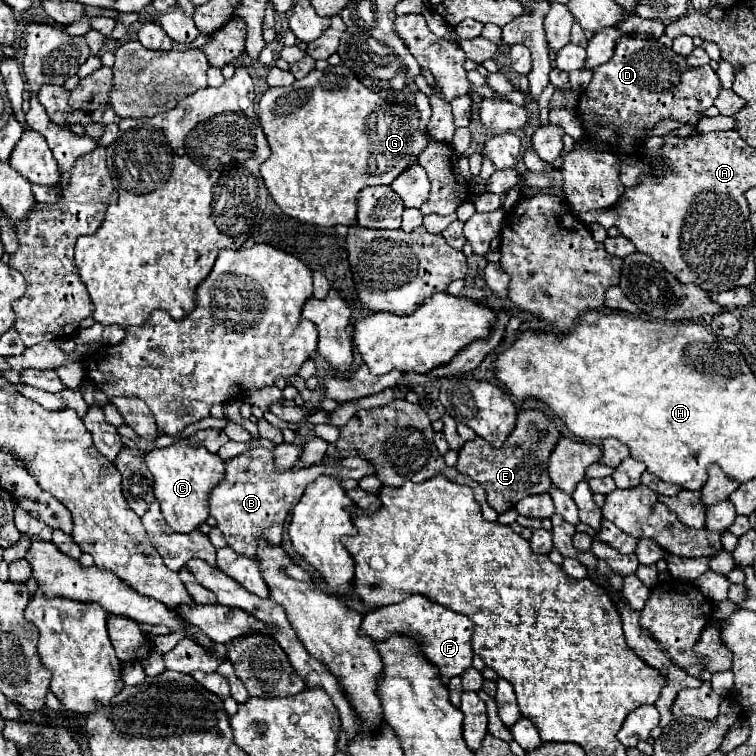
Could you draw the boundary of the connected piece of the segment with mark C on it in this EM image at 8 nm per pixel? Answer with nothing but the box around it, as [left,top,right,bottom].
[146,440,224,534]

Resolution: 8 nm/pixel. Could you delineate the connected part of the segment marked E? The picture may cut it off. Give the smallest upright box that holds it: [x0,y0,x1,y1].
[456,410,560,514]

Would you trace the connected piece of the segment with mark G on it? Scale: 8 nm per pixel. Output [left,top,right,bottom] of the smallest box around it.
[258,64,426,226]

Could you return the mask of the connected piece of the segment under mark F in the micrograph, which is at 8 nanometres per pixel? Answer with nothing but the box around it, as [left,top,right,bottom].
[362,596,474,686]

